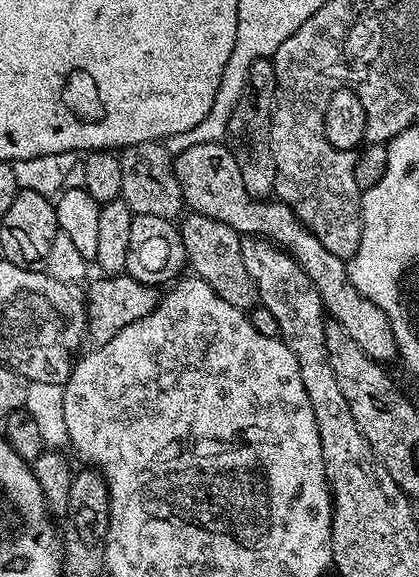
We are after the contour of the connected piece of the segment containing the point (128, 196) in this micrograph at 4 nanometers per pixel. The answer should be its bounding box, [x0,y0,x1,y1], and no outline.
[118,141,185,219]

